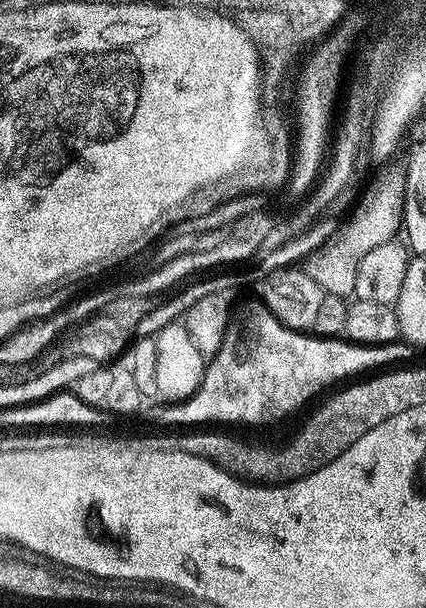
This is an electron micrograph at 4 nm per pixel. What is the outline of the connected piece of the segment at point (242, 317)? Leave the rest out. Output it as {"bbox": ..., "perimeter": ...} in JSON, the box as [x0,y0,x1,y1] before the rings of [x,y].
{"bbox":[153,300,410,428],"perimeter":[[[260,300],[239,306],[232,311],[223,344],[208,359],[205,374],[201,377],[201,387],[180,404],[158,405],[153,418],[161,428],[193,428],[198,424],[217,424],[213,422],[242,422],[245,426],[265,426],[268,422],[281,422],[284,418],[291,417],[296,410],[303,409],[320,390],[328,391],[332,382],[352,379],[357,376],[352,374],[357,374],[360,370],[372,371],[374,368],[400,363],[397,361],[409,354],[410,347],[401,340],[390,342],[388,346],[359,346],[336,337],[310,336],[300,330],[292,330],[284,326]]]}

